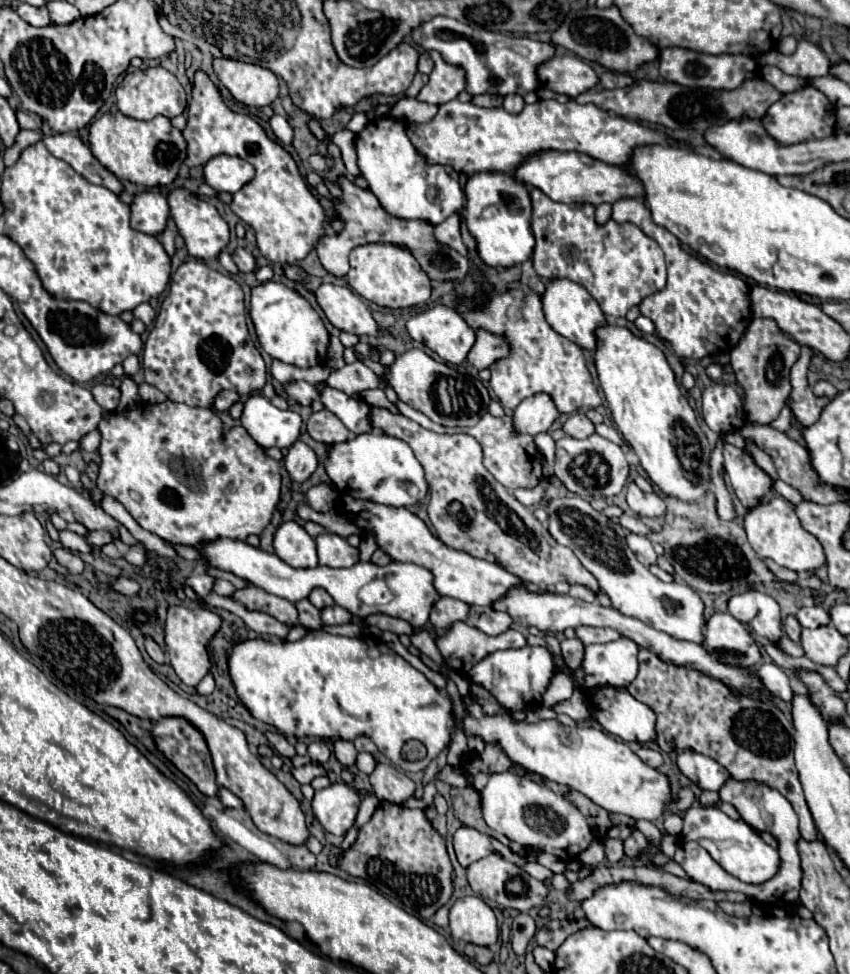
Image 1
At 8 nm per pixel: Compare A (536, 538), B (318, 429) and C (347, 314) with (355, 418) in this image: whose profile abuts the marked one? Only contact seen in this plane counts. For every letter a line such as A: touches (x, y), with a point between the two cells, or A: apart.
A: touches (368, 420)
B: touches (339, 419)
C: apart

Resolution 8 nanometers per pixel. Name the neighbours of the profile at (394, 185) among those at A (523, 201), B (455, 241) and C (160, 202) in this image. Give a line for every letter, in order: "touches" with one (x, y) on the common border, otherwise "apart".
A: touches (464, 197)
B: touches (446, 219)
C: apart

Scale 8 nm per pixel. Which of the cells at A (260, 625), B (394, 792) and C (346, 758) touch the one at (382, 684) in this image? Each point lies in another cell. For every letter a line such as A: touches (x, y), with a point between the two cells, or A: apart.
A: touches (273, 637)
B: touches (397, 767)
C: touches (342, 739)

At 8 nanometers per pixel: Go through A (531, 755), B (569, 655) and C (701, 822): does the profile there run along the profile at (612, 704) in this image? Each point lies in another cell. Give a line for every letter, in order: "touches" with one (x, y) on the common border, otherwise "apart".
A: touches (611, 734)
B: apart
C: apart

